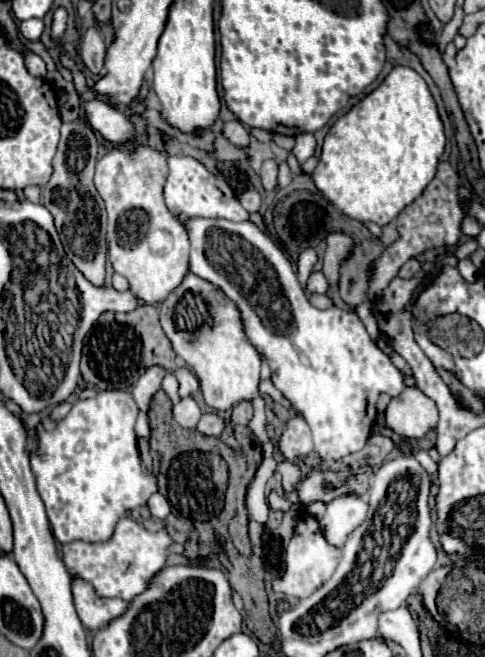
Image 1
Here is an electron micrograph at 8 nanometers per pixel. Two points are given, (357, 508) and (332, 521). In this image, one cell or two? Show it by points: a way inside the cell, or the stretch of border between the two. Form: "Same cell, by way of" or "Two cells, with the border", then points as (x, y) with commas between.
Same cell, by way of (344, 509)

